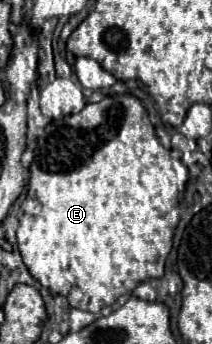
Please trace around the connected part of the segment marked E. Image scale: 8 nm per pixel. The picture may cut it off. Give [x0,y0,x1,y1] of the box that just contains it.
[17,95,189,313]

